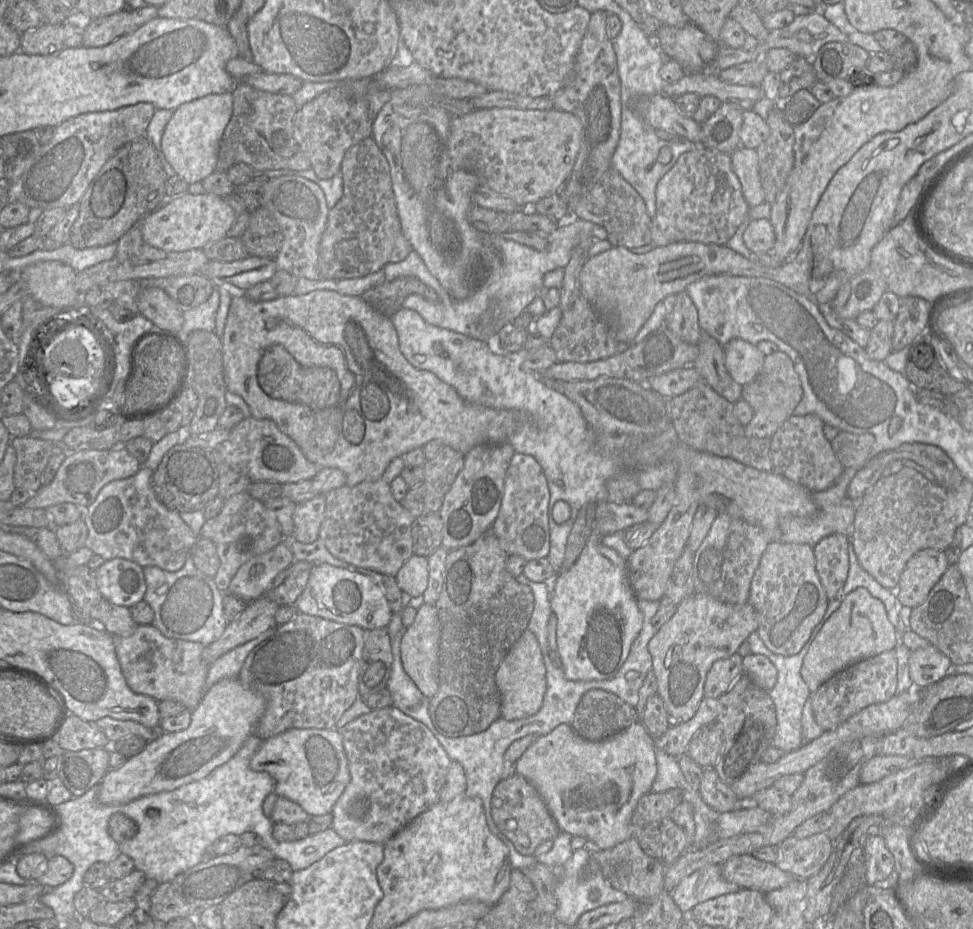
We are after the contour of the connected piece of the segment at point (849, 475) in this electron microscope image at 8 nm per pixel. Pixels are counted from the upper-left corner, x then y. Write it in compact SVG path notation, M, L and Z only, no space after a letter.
M844 468L837 481L822 491L812 492L812 499L816 510L809 516L784 516L779 521L780 539L786 543L809 544L814 547L821 539L831 534L845 534L850 536L855 517L855 501L847 496L847 489L859 469Z

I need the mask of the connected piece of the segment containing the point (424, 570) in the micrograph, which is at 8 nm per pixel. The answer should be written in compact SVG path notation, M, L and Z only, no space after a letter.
M412 555L395 578L400 589L411 597L423 596L429 580L428 557Z

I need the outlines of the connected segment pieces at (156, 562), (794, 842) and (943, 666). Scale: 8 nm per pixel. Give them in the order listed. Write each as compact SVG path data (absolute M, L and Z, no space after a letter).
M142 466L133 476L107 483L96 499L83 509L88 529L85 546L105 561L124 558L142 568L157 566L174 572L182 568L199 535L195 535L179 513L160 503L150 487L152 470Z
M818 833L807 838L797 838L793 834L778 846L775 865L795 878L808 880L818 873L832 853L832 842L826 833Z
M934 645L911 651L909 674L916 687L927 687L942 680L952 672L952 668L949 657Z

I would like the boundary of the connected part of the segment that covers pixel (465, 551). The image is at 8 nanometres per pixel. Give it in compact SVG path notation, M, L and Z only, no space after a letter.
M491 528L484 531L472 544L450 550L447 554L442 590L435 604L440 621L439 687L437 693L429 699L428 711L434 727L443 736L456 738L477 734L485 731L492 722L501 717L501 695L496 686L495 674L514 644L528 628L528 620L534 607L534 597L530 587L518 582L515 577L508 572L506 568L507 556L508 554L501 548Z

